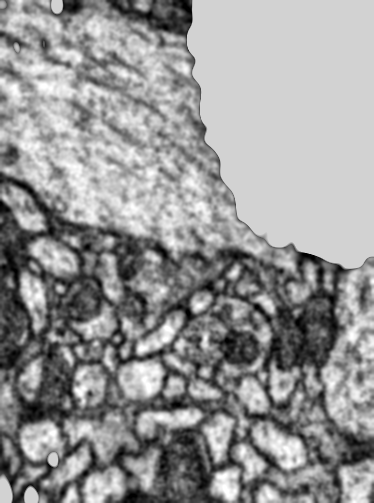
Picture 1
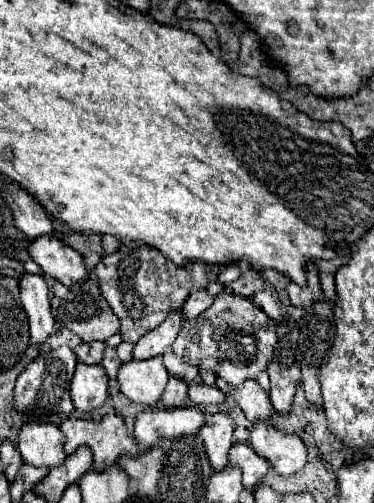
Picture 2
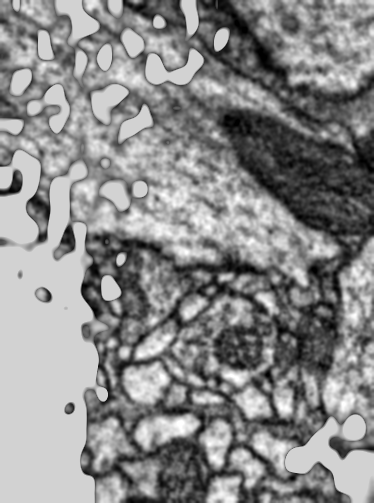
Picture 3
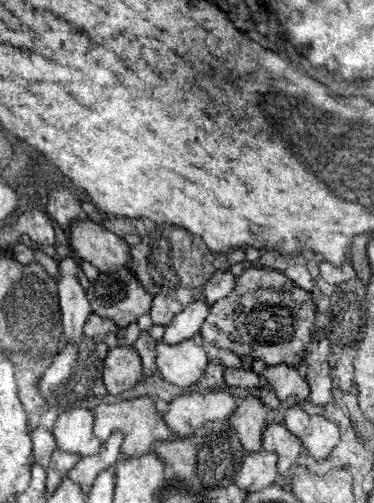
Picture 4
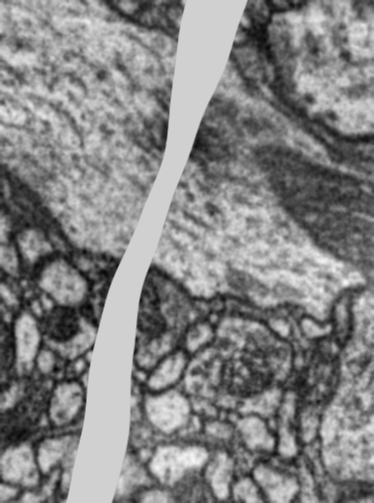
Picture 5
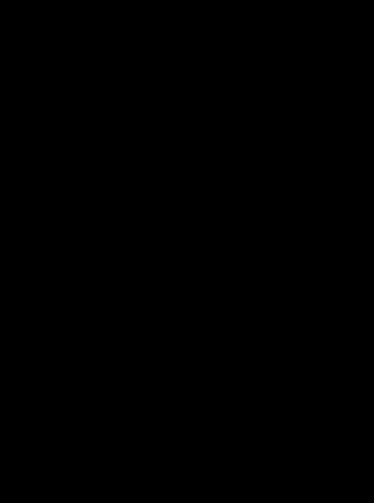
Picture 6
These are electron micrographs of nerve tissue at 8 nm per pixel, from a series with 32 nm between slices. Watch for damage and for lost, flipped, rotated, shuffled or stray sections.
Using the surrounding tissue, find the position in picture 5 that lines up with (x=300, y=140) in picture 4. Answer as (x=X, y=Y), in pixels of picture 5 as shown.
(x=289, y=191)

